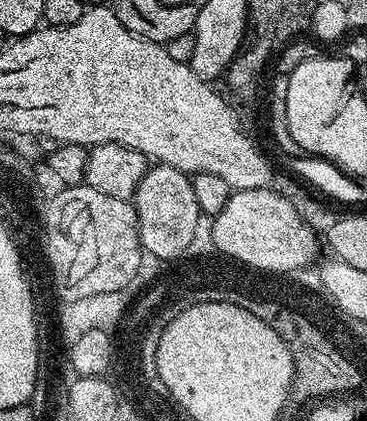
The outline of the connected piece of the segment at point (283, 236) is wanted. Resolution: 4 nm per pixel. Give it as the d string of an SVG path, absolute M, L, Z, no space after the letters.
M270 187L248 189L247 191L234 191L230 196L228 205L220 209L220 225L216 229L216 242L222 243L226 251L231 251L237 259L250 259L261 267L293 266L299 267L303 261L318 257L320 251L314 248L314 231L305 232L302 223L296 218L299 208L289 203L280 192Z

